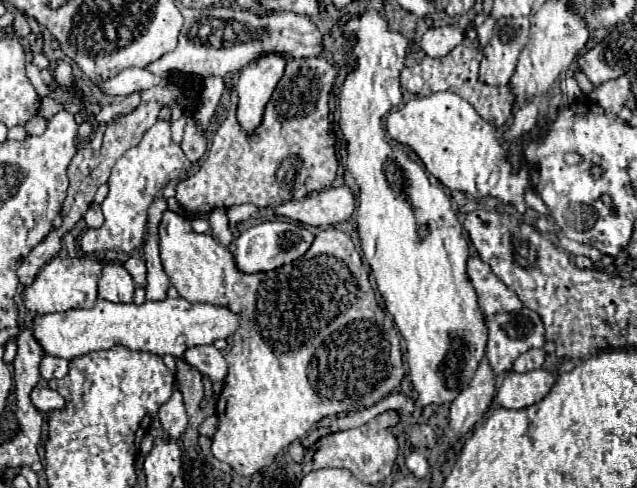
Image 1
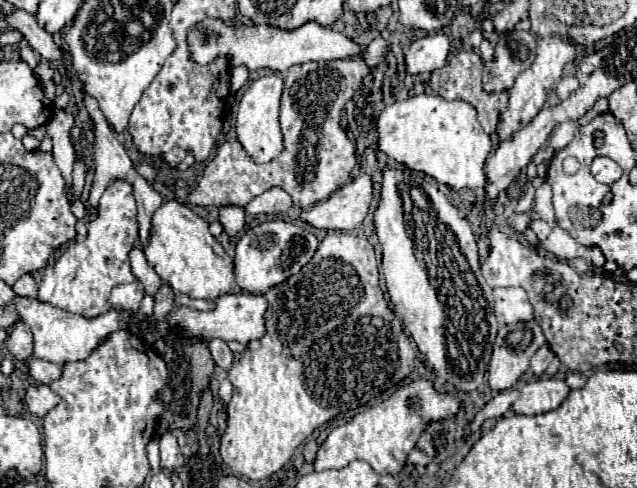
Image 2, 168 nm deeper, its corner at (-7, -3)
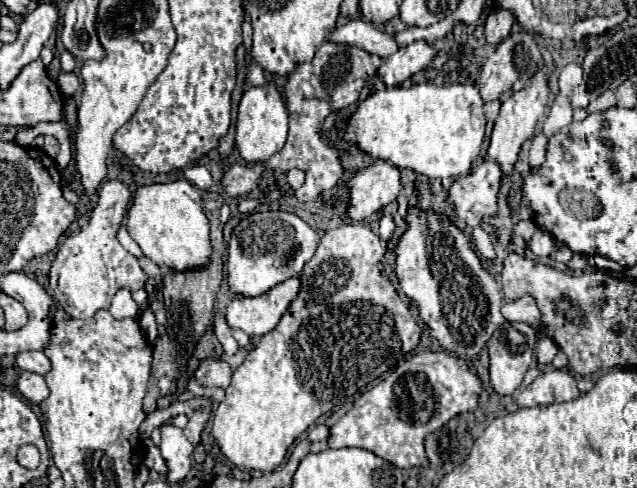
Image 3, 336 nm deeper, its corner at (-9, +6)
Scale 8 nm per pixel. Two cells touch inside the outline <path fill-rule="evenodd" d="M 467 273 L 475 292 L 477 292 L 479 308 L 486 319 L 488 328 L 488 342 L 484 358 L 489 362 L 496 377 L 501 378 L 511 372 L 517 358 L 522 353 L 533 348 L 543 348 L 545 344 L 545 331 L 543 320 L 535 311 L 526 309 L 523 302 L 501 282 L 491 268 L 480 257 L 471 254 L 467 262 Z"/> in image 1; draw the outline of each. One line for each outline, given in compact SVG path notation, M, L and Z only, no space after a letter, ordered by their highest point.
M471 254L467 262L467 273L477 292L479 308L484 316L514 313L524 308L517 293L501 282L491 268L475 254Z
M521 308L520 311L514 311L514 313L485 316L485 319L488 328L488 342L484 358L489 362L494 375L498 378L512 371L516 359L522 353L533 348L543 348L545 344L543 320L531 309Z

